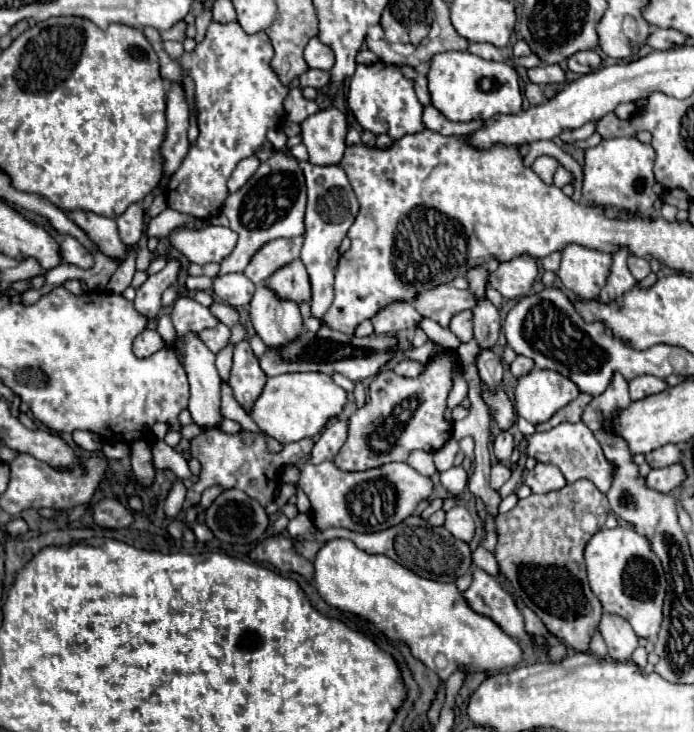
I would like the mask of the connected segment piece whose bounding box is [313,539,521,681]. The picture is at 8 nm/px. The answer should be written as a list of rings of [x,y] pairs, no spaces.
[[[331,539],[325,543],[315,559],[313,559],[313,585],[319,595],[333,607],[341,611],[349,611],[361,615],[371,621],[379,631],[383,631],[393,641],[403,641],[411,647],[411,653],[423,661],[429,669],[433,669],[441,681],[447,681],[453,671],[465,667],[467,671],[499,671],[505,667],[515,667],[521,661],[521,647],[511,639],[499,625],[495,625],[489,617],[477,615],[465,603],[461,591],[453,583],[439,583],[431,579],[423,579],[413,571],[397,565],[393,559],[385,555],[367,555],[357,549],[349,539]]]

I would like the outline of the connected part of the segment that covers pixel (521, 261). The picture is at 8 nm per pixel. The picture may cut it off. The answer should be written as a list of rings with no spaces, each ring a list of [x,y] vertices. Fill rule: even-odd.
[[[519,255],[511,261],[505,261],[489,277],[489,283],[505,297],[525,297],[537,279],[537,261],[531,255]]]

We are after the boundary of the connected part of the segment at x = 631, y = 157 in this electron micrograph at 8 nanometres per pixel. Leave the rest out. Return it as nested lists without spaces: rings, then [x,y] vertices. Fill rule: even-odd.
[[[615,137],[601,141],[597,147],[585,151],[585,165],[583,165],[585,179],[581,189],[583,199],[603,207],[617,207],[649,215],[657,199],[657,195],[653,193],[655,185],[653,161],[655,161],[653,147],[639,143],[637,137]]]

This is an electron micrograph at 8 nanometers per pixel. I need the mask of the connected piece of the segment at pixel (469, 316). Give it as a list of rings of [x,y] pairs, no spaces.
[[[461,311],[451,319],[449,329],[459,337],[461,343],[467,343],[473,337],[473,313],[471,311]]]

